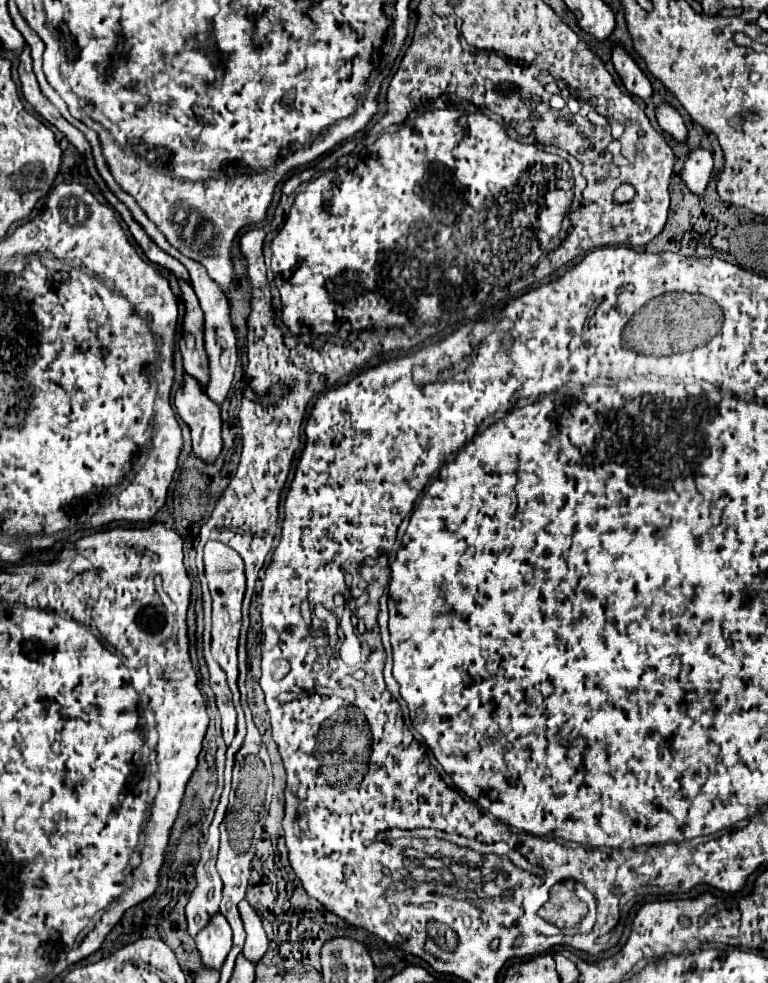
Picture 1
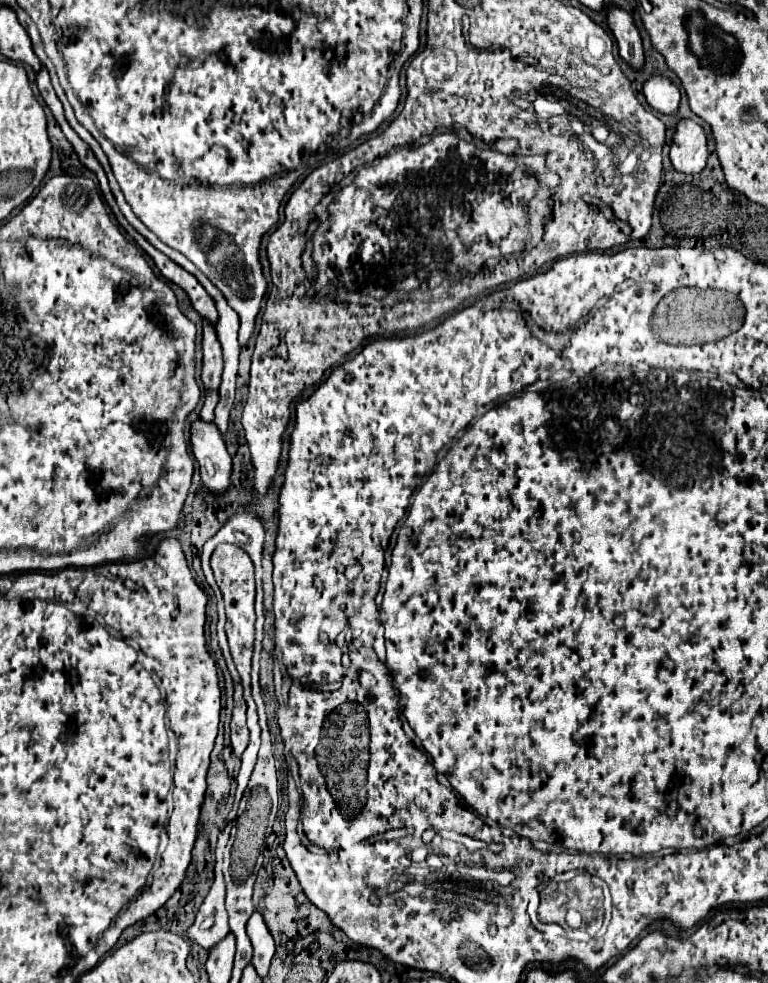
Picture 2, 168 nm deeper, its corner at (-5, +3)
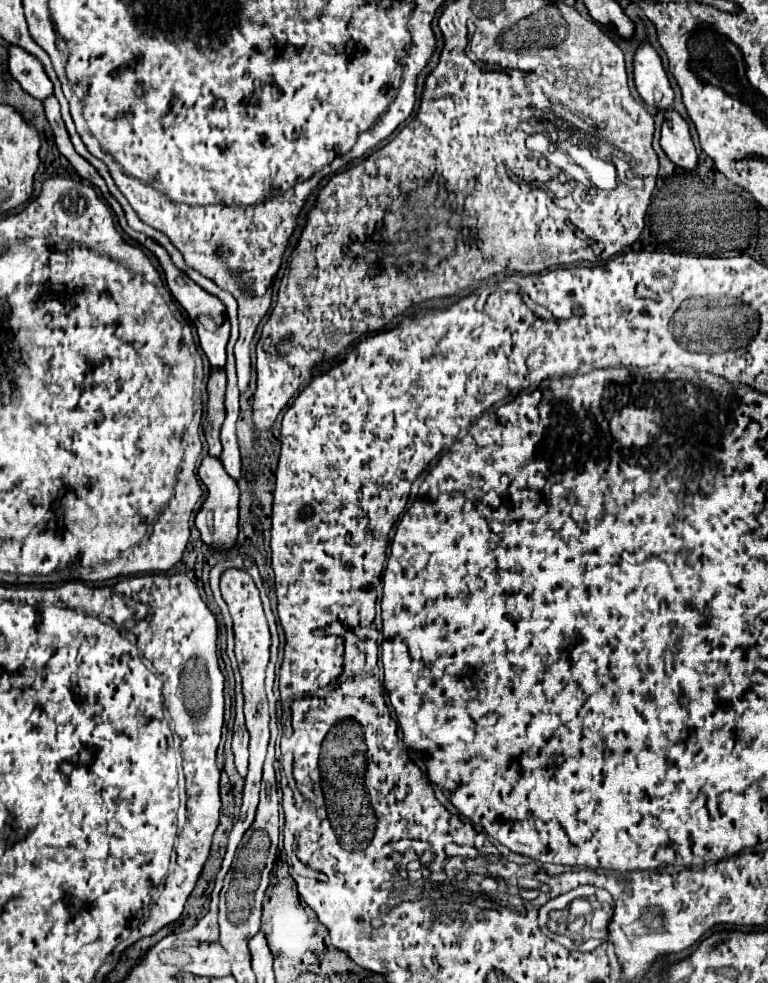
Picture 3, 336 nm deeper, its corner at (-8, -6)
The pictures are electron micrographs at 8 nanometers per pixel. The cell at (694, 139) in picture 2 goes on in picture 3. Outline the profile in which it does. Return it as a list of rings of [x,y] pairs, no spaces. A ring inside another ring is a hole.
[[[668,110],[664,114],[660,146],[666,156],[682,170],[692,170],[698,164],[696,148],[690,136],[690,126],[676,110]]]

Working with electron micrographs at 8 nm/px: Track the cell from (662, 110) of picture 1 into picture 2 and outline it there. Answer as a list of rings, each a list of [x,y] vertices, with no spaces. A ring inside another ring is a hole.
[[[653,75],[645,87],[643,87],[643,93],[645,93],[645,99],[647,103],[663,113],[663,115],[675,115],[677,109],[679,109],[679,89],[667,79],[667,77],[659,77],[659,75]]]

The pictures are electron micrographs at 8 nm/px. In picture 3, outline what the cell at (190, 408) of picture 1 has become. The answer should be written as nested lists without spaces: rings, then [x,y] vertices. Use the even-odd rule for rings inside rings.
[[[206,456],[202,460],[198,476],[206,484],[208,496],[206,496],[200,512],[196,514],[196,528],[200,532],[202,542],[208,548],[212,548],[214,552],[228,552],[236,546],[236,538],[238,538],[238,484],[226,474],[220,460],[216,460],[212,456]]]

